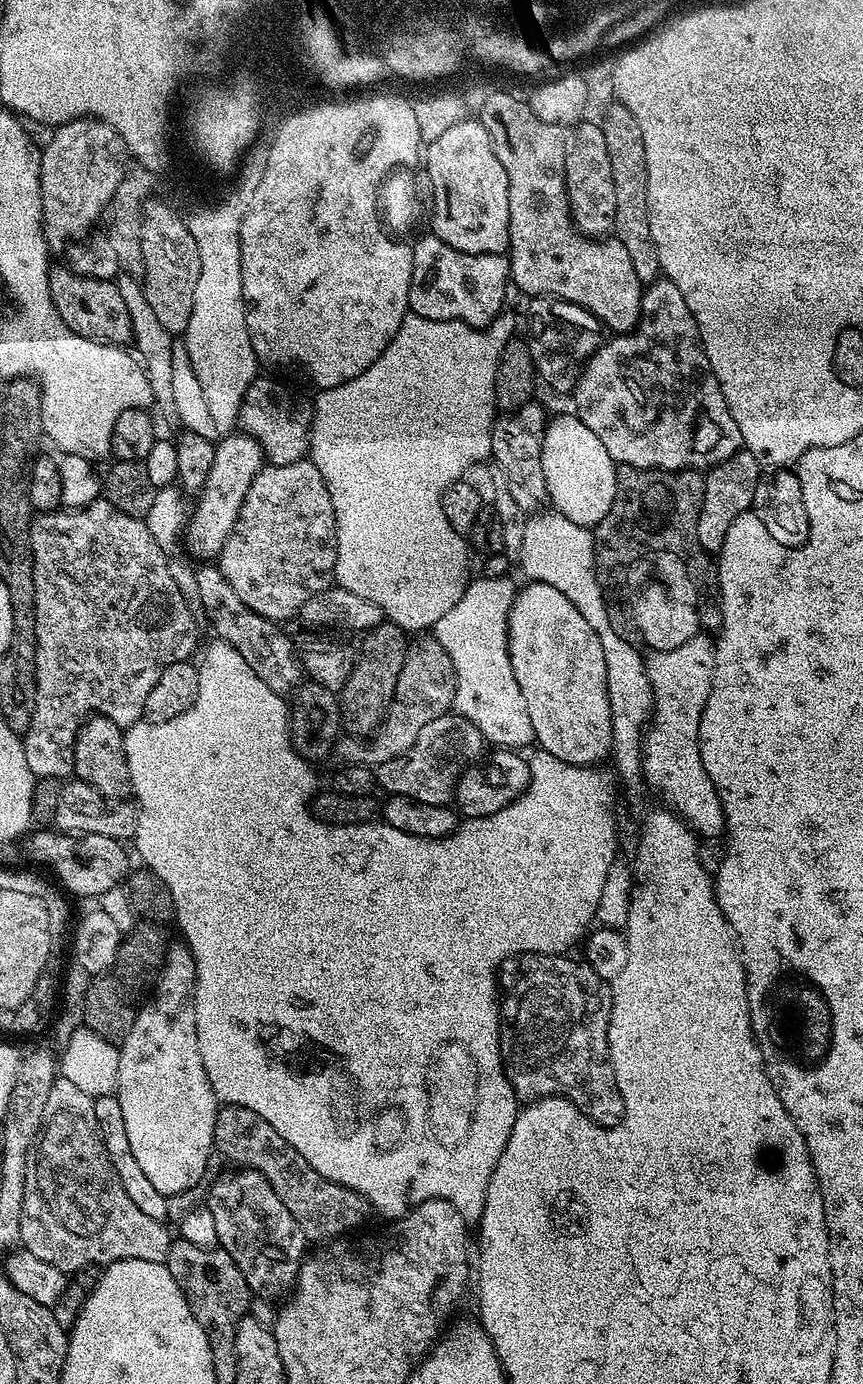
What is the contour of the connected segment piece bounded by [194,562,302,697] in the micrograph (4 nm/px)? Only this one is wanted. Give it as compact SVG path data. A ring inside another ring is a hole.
M204 562L199 565L196 572L196 584L194 591L199 595L204 607L203 619L212 623L212 628L217 632L219 639L225 644L234 646L242 658L246 658L246 666L270 686L279 696L287 697L301 683L302 664L298 659L298 652L292 649L288 636L283 632L281 625L275 620L267 620L258 615L238 594L234 594L234 586L226 582L219 567L212 562Z

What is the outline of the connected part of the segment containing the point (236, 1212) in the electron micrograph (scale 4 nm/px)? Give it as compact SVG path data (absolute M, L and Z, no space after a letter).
M252 1168L228 1171L232 1172L217 1178L206 1200L206 1207L214 1214L214 1227L218 1229L216 1243L242 1270L249 1293L283 1297L296 1283L296 1275L306 1259L304 1231L261 1172Z

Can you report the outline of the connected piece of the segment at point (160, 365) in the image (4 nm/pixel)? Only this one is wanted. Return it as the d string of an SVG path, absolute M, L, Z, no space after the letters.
M126 275L119 277L116 282L122 300L130 314L133 345L136 344L136 354L144 366L147 374L148 388L151 390L152 402L148 409L153 423L153 433L156 441L175 441L182 430L178 418L178 408L174 403L174 386L171 385L173 370L173 335L162 326L162 322L155 317L154 310L146 300L144 286Z

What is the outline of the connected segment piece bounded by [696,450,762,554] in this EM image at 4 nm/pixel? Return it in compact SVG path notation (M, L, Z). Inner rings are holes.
M746 451L735 452L720 464L707 469L704 476L704 497L698 514L696 541L709 554L719 553L722 542L726 538L726 530L730 530L730 522L743 512L749 511L754 498L754 490L762 475L762 465L754 458L754 454Z

